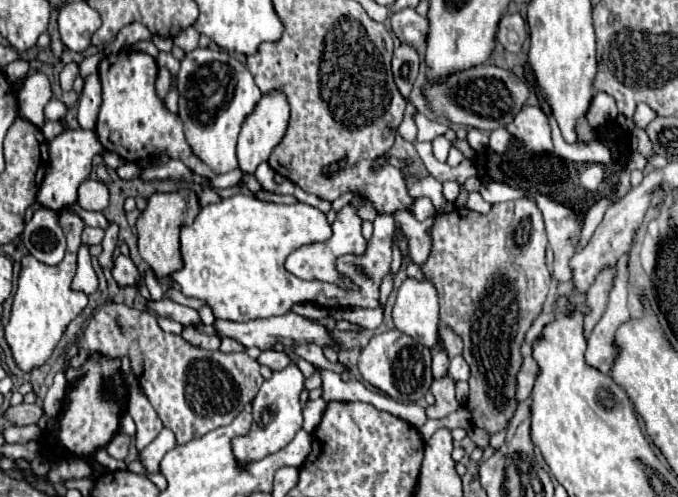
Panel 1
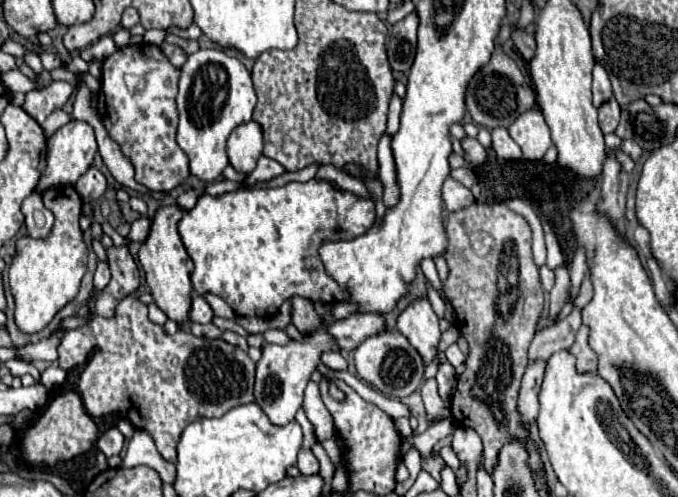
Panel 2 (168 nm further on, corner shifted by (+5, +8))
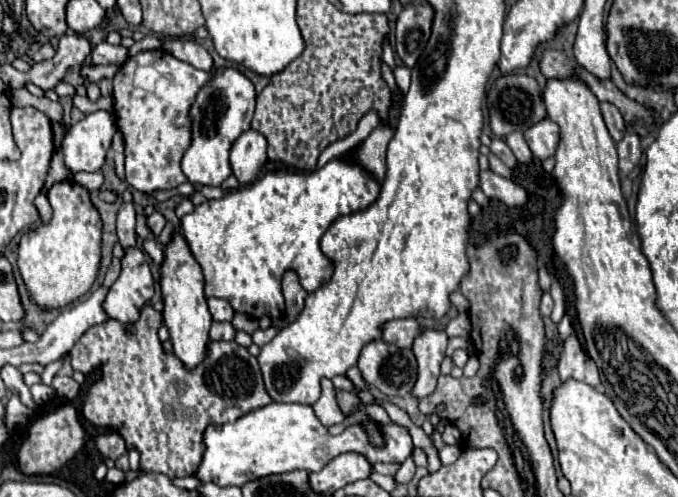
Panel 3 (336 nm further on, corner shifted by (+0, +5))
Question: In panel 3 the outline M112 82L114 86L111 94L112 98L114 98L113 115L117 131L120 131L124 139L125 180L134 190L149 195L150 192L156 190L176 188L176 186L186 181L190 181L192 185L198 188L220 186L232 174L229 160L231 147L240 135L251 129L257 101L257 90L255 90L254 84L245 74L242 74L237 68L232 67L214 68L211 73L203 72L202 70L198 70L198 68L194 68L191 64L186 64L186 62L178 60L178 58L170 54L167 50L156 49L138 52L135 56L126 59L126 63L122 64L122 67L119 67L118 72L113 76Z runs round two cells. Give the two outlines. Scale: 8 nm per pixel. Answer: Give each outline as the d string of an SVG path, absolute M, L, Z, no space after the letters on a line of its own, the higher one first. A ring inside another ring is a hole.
M164 49L138 52L119 67L112 79L113 115L124 139L125 180L134 190L149 195L187 181L181 161L191 141L189 110L210 76Z
M220 67L211 71L210 79L199 89L189 110L191 141L181 161L187 181L198 188L220 186L232 174L230 150L234 141L251 129L256 101L254 84L237 68Z

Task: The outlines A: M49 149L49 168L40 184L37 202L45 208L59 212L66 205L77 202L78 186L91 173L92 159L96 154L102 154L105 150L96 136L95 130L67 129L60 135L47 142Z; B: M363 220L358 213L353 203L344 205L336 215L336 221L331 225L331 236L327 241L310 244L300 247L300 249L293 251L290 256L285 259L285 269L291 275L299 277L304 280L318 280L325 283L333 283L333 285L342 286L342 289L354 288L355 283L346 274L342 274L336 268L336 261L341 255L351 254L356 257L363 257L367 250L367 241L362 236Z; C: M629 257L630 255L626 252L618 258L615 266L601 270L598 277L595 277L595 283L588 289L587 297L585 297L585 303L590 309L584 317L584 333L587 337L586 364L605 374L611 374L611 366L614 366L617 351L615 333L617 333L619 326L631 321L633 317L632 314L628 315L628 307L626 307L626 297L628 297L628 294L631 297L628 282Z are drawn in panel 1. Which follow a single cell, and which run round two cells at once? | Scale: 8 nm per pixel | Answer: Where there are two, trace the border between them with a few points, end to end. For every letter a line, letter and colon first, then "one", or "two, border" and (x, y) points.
A: one
B: one
C: two, border (615, 265), (616, 275), (609, 290), (606, 306), (587, 338)

